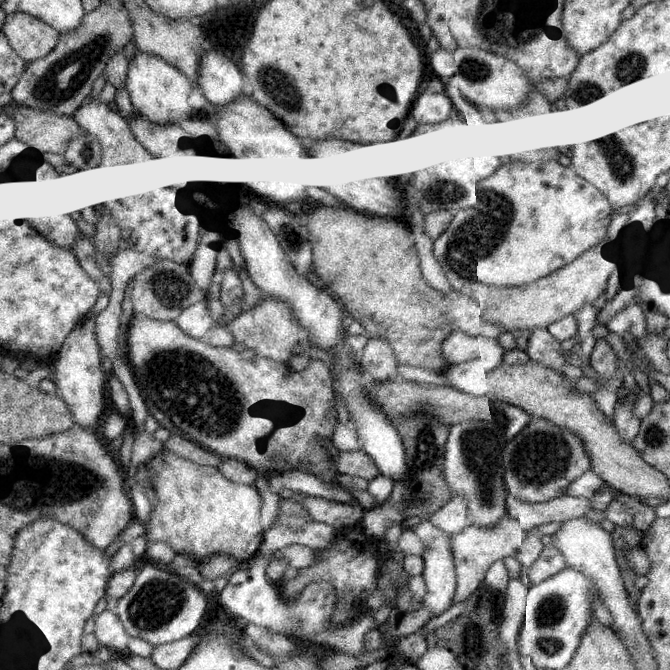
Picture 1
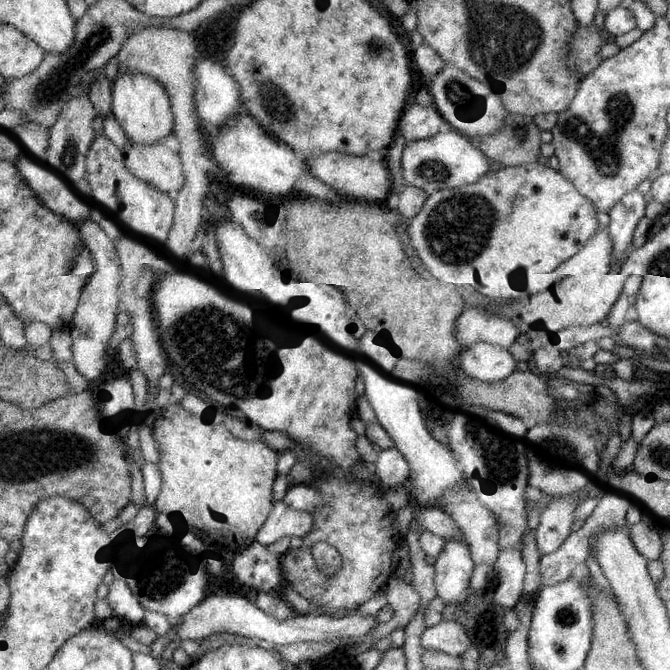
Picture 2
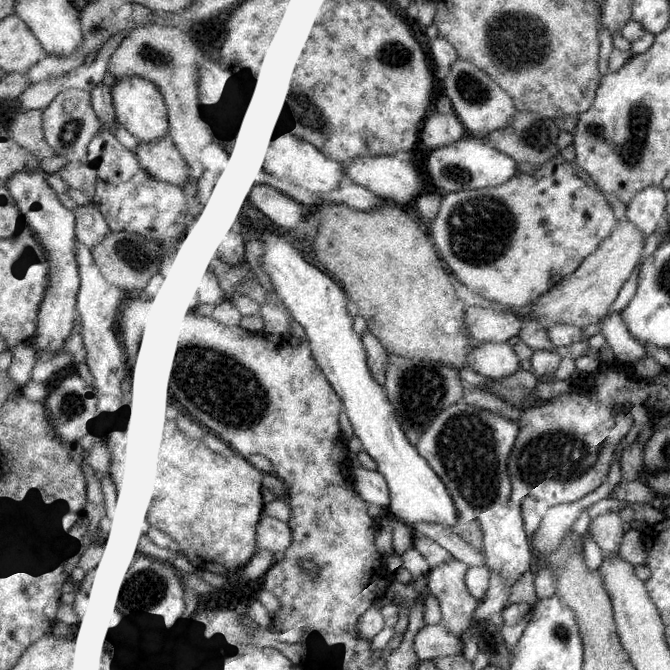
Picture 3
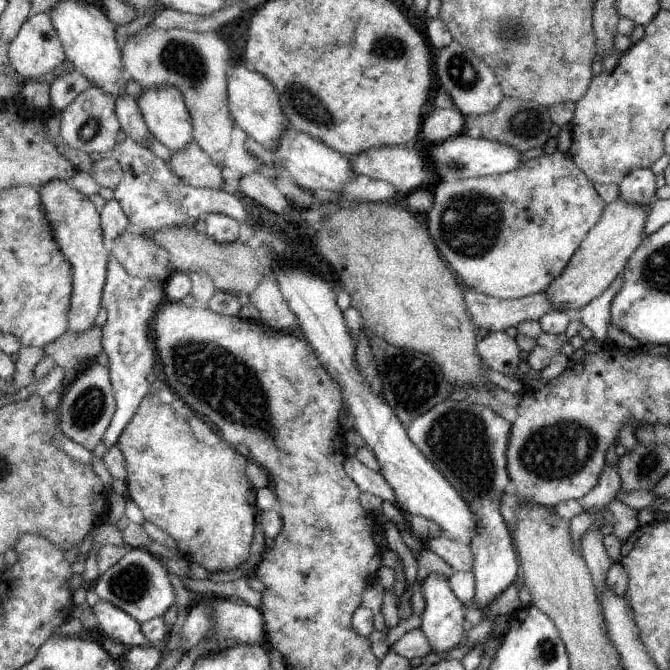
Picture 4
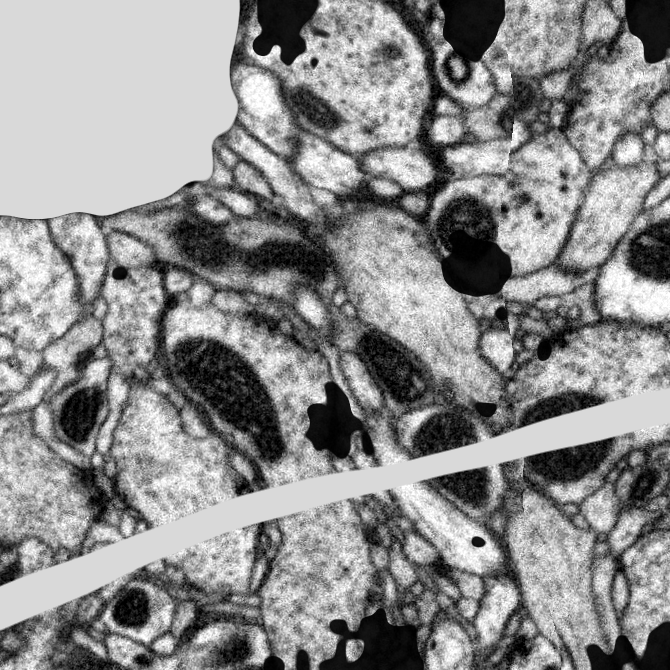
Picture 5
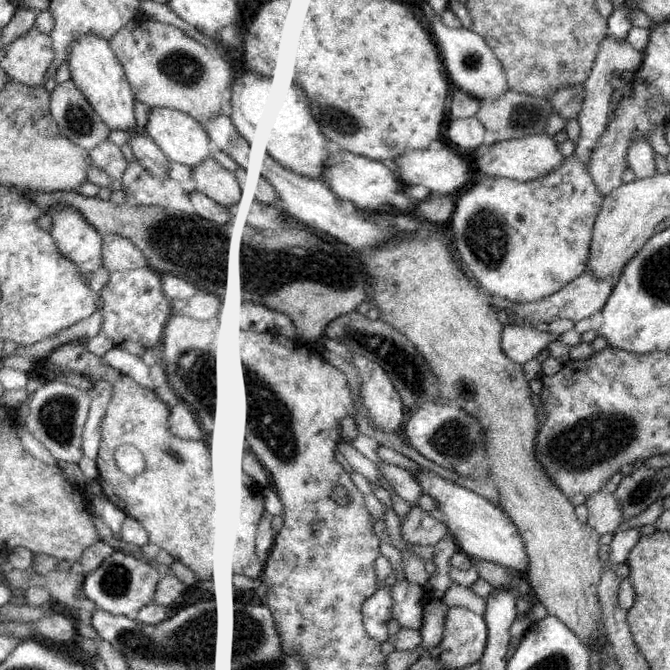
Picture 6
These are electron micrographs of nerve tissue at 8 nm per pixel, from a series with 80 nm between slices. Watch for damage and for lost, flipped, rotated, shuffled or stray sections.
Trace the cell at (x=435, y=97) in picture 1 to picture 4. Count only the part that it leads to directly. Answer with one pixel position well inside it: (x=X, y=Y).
(x=442, y=124)

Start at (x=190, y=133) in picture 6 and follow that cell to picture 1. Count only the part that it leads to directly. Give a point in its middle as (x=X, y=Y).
(x=161, y=90)

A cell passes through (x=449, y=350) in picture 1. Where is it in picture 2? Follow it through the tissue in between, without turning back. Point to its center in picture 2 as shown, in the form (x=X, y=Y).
(x=474, y=326)

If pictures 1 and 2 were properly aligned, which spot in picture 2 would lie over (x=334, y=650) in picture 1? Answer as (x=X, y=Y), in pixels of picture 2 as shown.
(x=346, y=626)

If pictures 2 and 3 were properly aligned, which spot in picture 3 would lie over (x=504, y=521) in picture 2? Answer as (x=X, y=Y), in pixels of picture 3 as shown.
(x=500, y=529)

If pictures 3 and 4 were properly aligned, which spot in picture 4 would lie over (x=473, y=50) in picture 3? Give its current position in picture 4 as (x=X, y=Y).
(x=470, y=41)

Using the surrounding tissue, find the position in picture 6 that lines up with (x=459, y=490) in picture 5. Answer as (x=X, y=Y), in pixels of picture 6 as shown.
(x=469, y=471)

